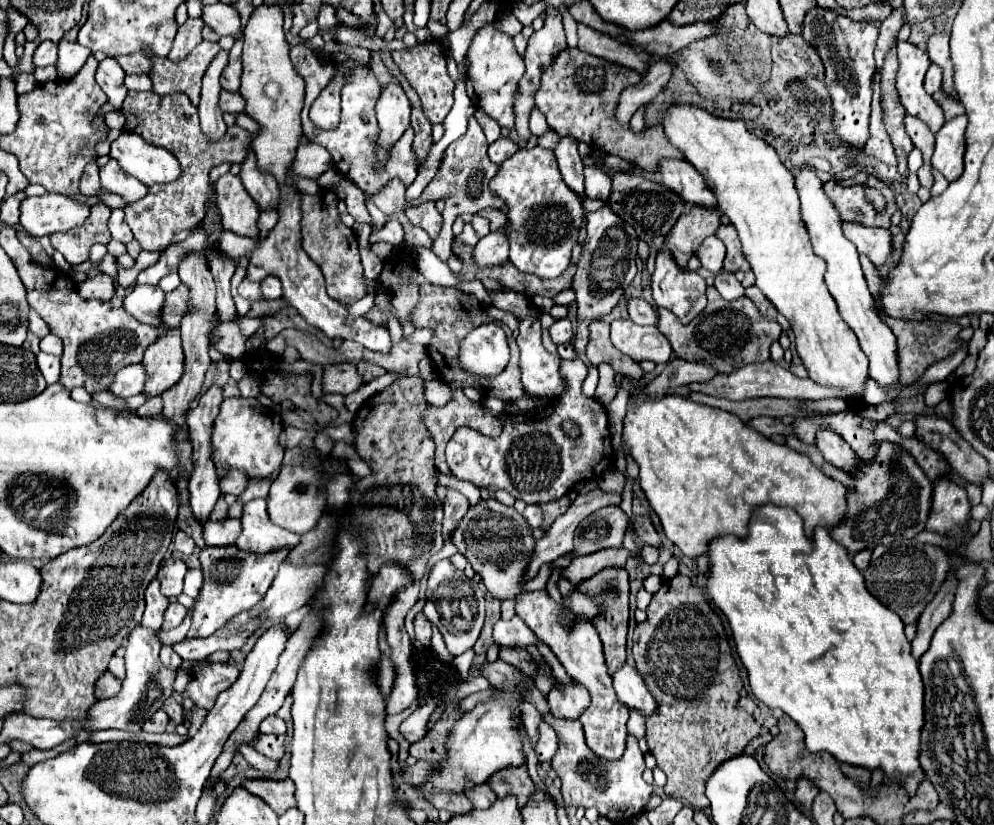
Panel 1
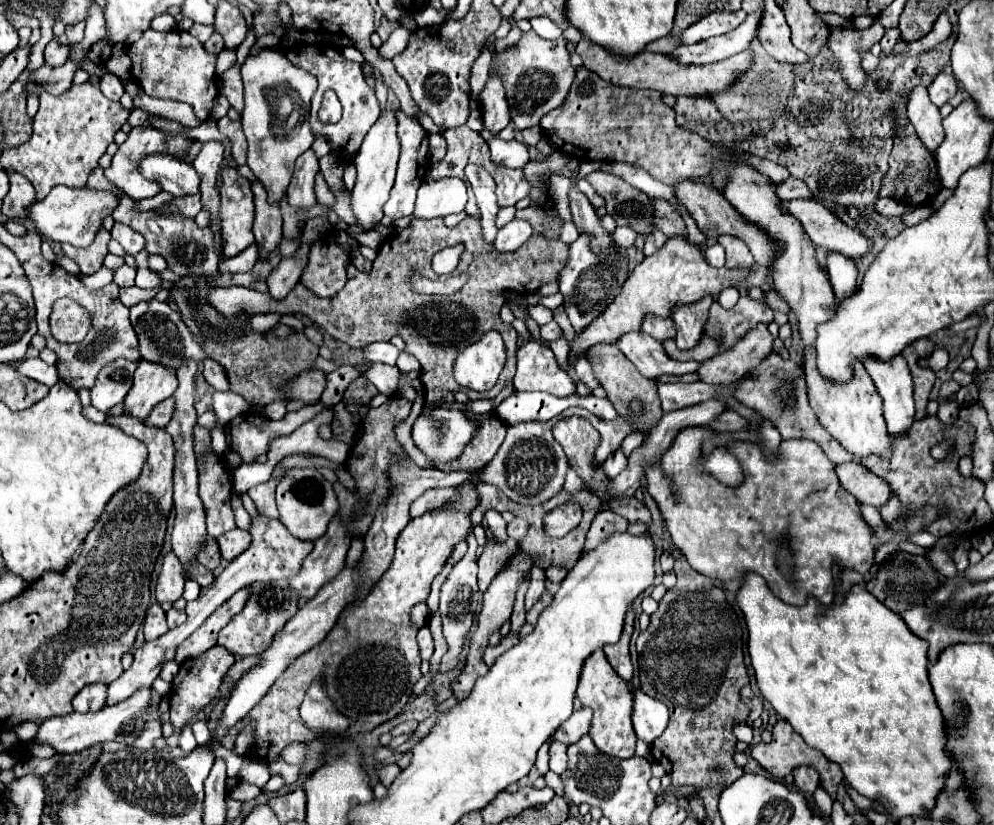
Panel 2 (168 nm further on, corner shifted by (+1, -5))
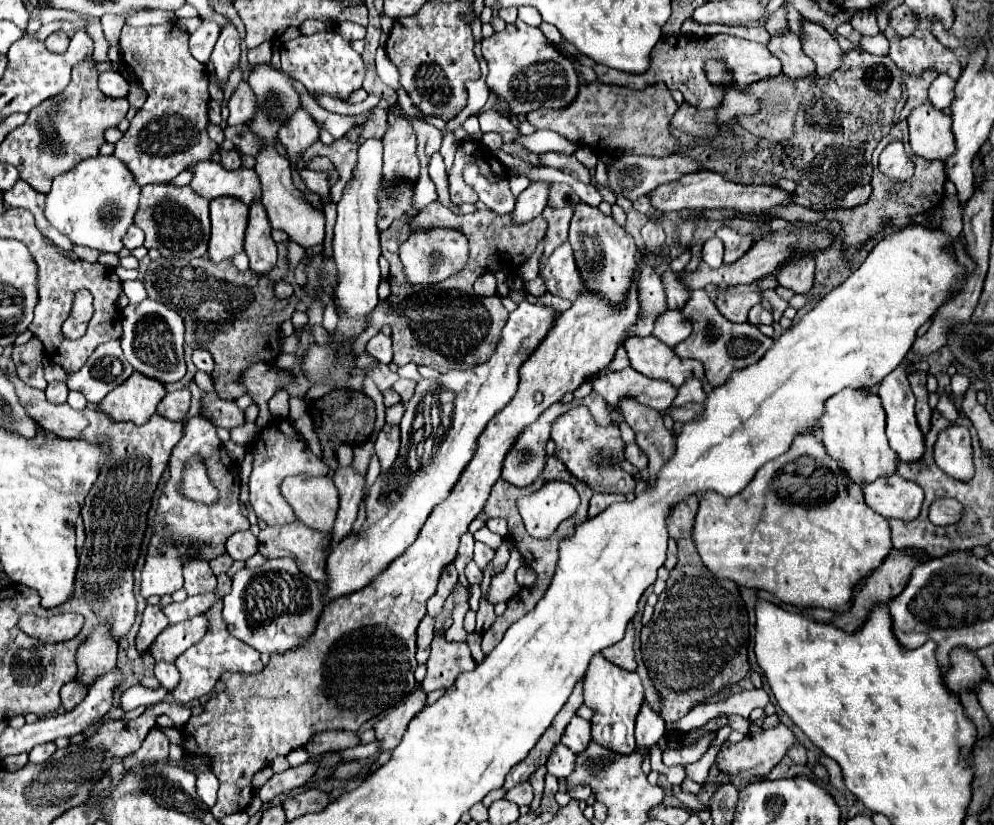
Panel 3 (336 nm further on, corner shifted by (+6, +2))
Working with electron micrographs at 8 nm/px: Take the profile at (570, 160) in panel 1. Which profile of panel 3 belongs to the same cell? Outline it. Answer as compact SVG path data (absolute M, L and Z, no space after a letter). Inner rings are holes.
M578 204L574 208L574 218L570 222L568 242L574 250L574 260L580 270L584 286L590 292L600 292L610 306L620 306L634 282L634 268L638 264L634 238L612 218L604 216L598 208Z

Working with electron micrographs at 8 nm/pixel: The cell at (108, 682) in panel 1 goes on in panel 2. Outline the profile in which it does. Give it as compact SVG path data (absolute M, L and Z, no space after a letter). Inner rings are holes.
M95 683L83 687L83 691L73 699L73 709L79 713L89 713L89 711L99 711L107 701L107 685Z

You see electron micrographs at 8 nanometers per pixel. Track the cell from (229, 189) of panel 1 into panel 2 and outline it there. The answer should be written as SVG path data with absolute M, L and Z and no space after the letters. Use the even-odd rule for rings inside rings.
M237 169L221 171L221 227L223 227L223 253L233 257L245 247L255 243L251 225L255 217L253 193L249 179L241 177Z

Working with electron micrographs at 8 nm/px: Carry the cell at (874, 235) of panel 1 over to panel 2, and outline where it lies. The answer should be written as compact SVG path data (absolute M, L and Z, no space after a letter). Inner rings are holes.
M783 201L783 209L803 223L805 233L817 247L841 251L851 259L867 255L873 247L873 241L859 227L843 223L819 201Z

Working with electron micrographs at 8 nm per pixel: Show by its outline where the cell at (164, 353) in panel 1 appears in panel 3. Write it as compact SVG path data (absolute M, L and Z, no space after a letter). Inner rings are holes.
M134 372L126 384L114 388L106 400L100 402L100 412L116 422L134 422L136 426L146 424L156 412L156 406L166 396L166 388L158 380L138 376Z

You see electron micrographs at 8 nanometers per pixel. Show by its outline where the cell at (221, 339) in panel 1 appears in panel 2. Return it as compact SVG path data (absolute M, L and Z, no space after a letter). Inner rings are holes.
M261 313L250 319L250 326L255 332L266 332L279 323L281 315L277 313Z

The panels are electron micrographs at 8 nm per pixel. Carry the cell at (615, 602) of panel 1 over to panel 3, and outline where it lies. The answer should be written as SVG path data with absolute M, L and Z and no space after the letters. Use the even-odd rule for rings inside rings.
M630 624L630 628L626 628L624 640L614 644L614 648L606 648L602 652L602 656L608 662L612 662L612 664L616 664L624 670L636 670L636 660L634 660L634 648L632 646L634 646L634 626Z

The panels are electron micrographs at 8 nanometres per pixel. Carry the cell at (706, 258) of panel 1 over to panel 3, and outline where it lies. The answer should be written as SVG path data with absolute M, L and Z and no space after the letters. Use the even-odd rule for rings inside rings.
M710 238L704 244L702 258L710 268L720 268L722 266L722 256L724 256L724 244L720 238Z

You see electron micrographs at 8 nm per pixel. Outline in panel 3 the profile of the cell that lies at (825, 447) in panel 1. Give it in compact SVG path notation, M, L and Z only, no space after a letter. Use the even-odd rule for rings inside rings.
M898 474L890 480L876 480L874 484L862 486L866 504L882 514L884 518L894 520L916 520L922 508L922 488L916 482L908 482Z

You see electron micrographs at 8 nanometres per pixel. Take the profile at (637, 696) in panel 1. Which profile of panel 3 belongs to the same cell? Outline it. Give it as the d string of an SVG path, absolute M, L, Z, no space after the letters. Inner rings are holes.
M644 704L636 718L636 744L652 748L666 734L664 720L652 710L650 704Z

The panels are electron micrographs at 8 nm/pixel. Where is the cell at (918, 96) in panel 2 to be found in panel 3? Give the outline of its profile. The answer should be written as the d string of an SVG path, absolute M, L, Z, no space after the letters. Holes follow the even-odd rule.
M930 102L918 106L908 116L910 148L926 160L946 160L956 152L952 120L936 110Z

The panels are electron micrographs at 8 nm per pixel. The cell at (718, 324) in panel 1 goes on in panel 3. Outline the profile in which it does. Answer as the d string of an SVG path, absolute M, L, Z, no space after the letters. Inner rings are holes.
M720 292L716 298L716 306L724 318L730 322L746 322L748 320L748 310L760 302L758 292L748 292L748 294L728 294Z

